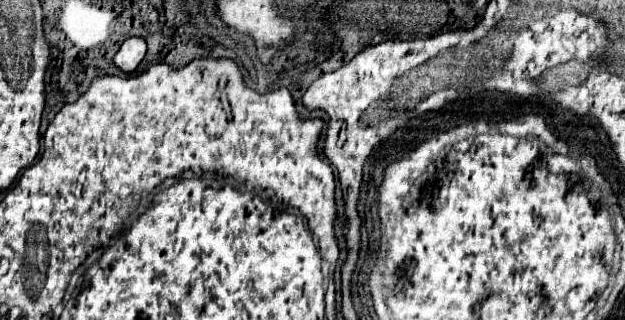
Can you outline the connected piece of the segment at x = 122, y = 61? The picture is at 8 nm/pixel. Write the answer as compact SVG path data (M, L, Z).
M131 37L119 47L117 55L113 57L113 63L125 73L133 73L137 69L137 65L143 61L145 51L147 51L145 41L141 37Z

